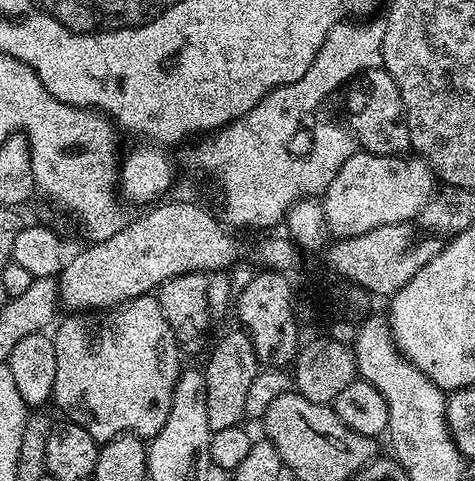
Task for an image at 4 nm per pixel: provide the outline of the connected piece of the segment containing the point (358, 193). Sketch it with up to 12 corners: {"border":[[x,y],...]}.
{"border":[[349,157],[320,199],[334,239],[435,197],[424,158]]}

